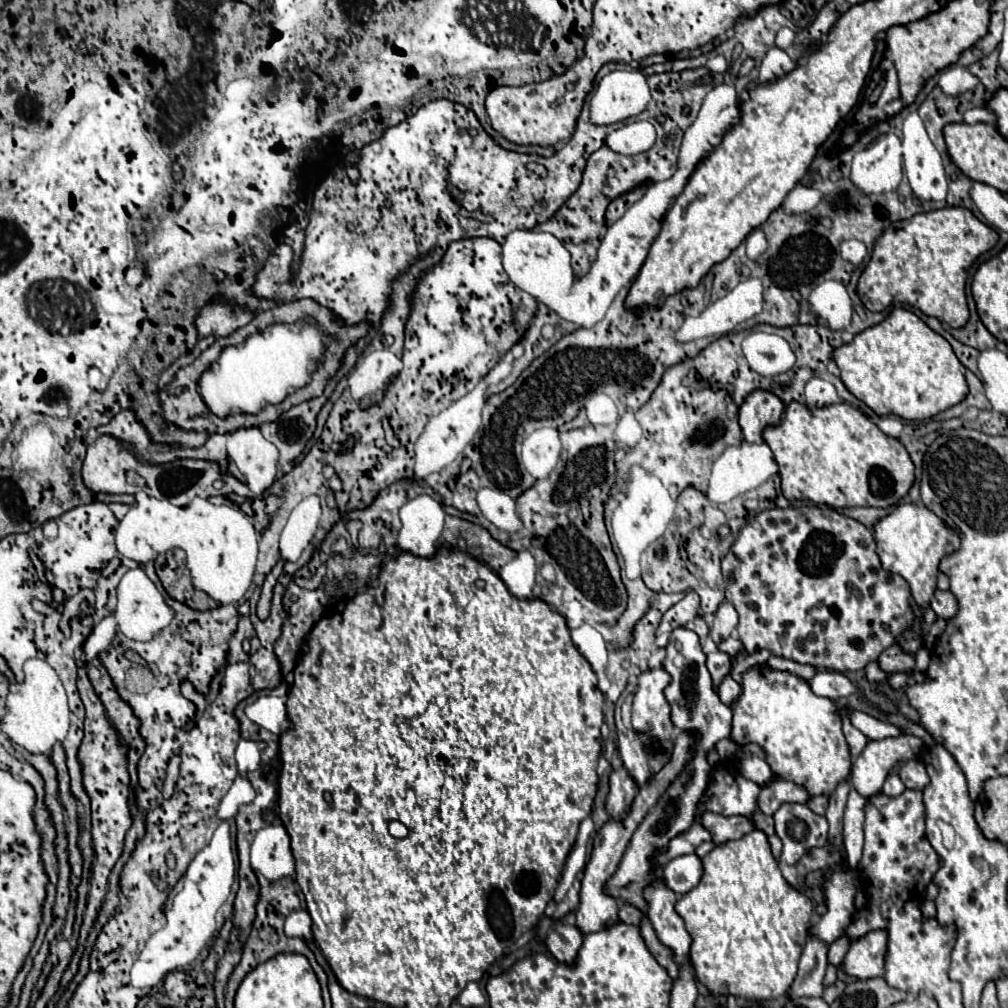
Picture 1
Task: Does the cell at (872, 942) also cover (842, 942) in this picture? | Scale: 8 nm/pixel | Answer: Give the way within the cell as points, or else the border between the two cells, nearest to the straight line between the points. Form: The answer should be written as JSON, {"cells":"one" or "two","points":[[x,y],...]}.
{"cells":"two","points":[[841,969],[843,959],[845,958],[845,955],[847,954],[849,947],[852,945],[852,942]]}

